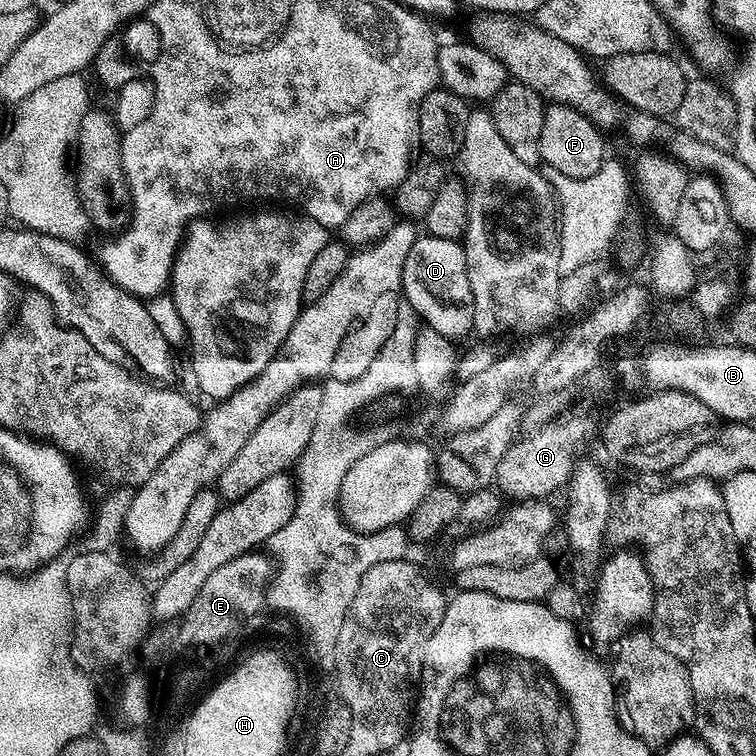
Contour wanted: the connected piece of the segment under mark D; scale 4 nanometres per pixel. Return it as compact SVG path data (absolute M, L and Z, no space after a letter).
M429 234L417 237L403 267L401 291L413 313L438 334L457 338L473 331L473 295L466 270L465 250L458 240L440 239Z

